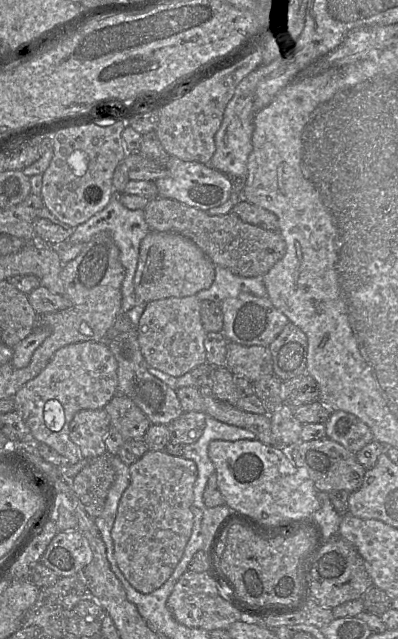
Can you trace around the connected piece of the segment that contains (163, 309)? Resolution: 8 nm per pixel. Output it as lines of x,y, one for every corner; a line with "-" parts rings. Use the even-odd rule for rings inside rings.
196,295
169,297
149,302
137,325
137,339
142,355
151,368
180,377
206,362
204,330
200,316
201,301

